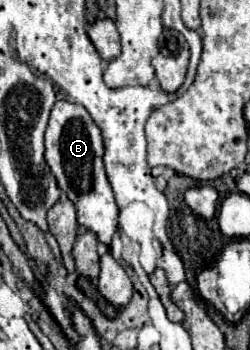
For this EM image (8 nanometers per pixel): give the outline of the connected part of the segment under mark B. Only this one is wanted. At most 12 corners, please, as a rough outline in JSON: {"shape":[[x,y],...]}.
{"shape":[[58,101],[46,163],[78,223],[110,245],[118,205],[90,113]]}

